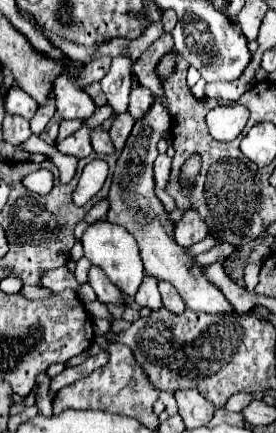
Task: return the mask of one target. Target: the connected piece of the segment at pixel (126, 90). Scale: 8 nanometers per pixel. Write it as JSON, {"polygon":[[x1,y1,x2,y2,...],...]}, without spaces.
{"polygon":[[118,56,112,60,110,72,100,80,102,90,108,98,108,104,116,114,128,112,128,94,130,94,130,70,132,62,126,56]]}

